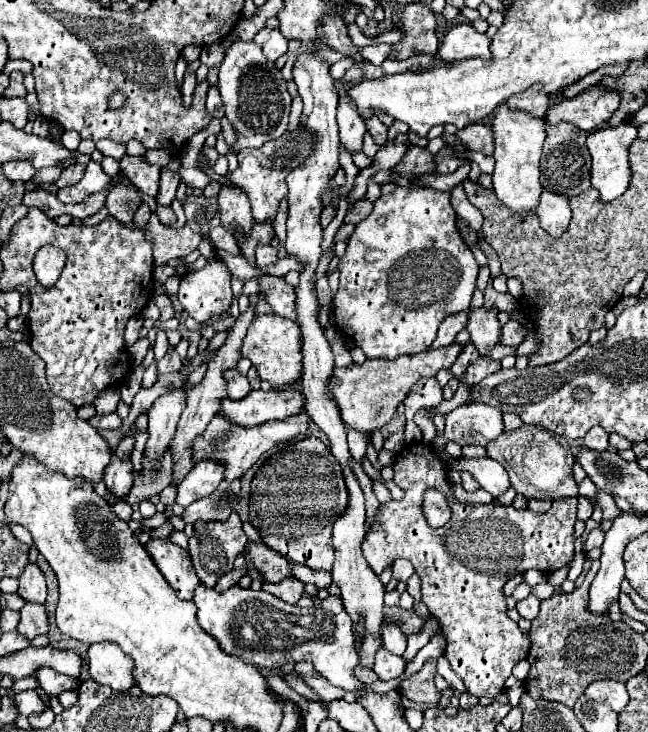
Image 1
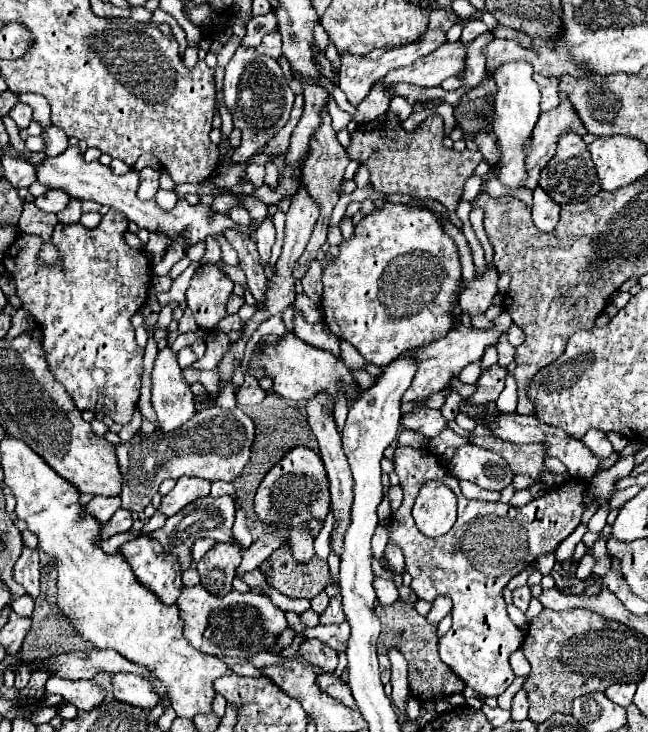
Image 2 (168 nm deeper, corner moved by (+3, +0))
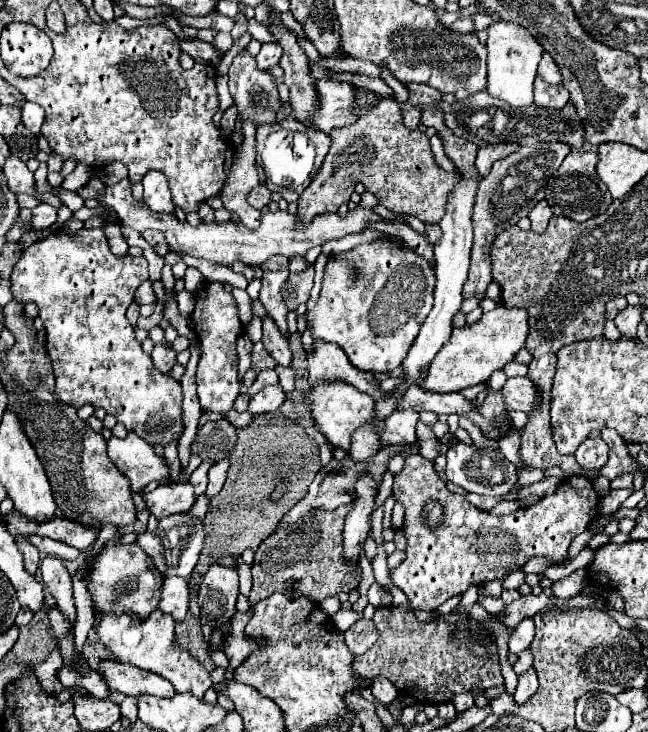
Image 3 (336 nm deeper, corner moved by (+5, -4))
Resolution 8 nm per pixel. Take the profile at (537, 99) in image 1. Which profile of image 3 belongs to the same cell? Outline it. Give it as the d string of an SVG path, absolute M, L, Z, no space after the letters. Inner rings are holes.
M539 76L535 78L535 104L541 108L563 108L569 100L569 92L557 84L551 86L543 82Z

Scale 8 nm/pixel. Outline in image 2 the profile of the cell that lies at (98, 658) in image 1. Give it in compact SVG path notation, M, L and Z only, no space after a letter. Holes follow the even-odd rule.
M113 674L111 680L113 680L115 698L129 706L151 710L161 700L157 690L153 690L153 684L137 674Z

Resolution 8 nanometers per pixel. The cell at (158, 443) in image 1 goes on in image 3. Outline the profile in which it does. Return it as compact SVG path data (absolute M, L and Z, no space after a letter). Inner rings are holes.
M155 346L151 352L153 364L161 374L171 374L171 368L175 366L175 350L167 346Z

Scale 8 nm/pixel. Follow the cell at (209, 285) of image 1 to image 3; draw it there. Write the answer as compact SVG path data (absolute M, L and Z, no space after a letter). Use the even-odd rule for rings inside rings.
M209 282L195 294L195 310L191 314L191 320L203 350L197 370L197 394L201 408L209 412L227 412L231 410L233 400L241 392L237 380L235 338L243 332L243 326L237 318L237 304L231 292L227 292L221 282Z

